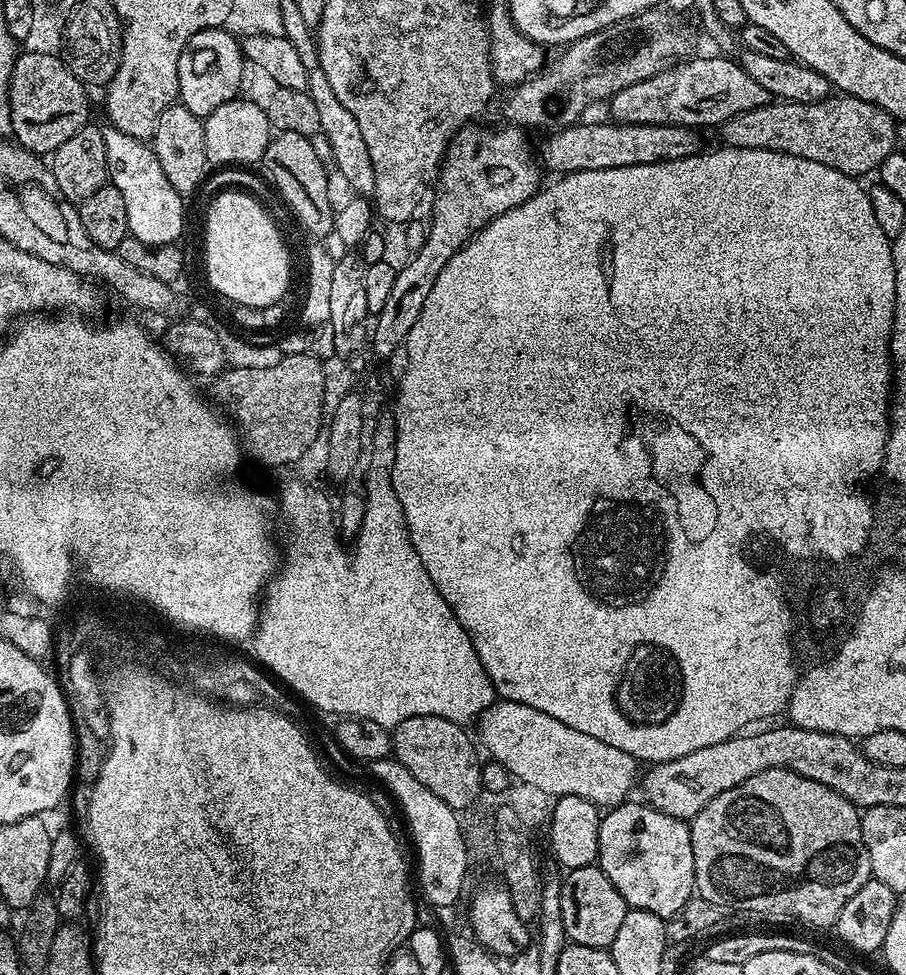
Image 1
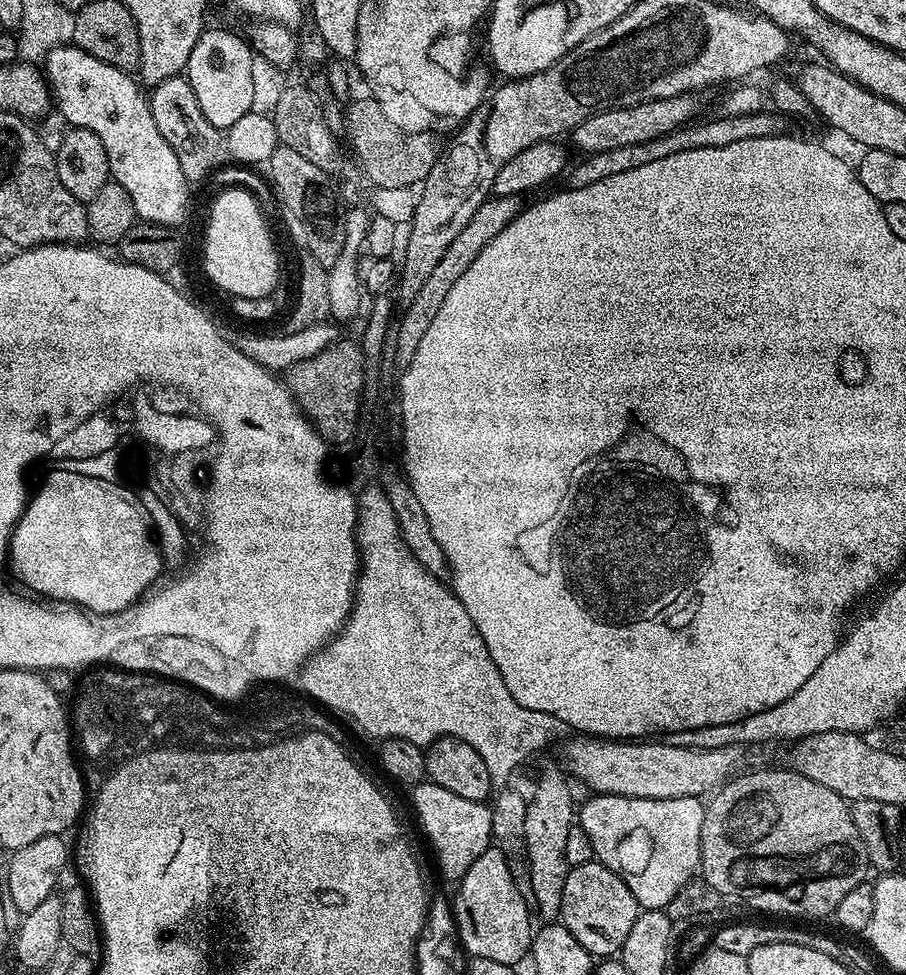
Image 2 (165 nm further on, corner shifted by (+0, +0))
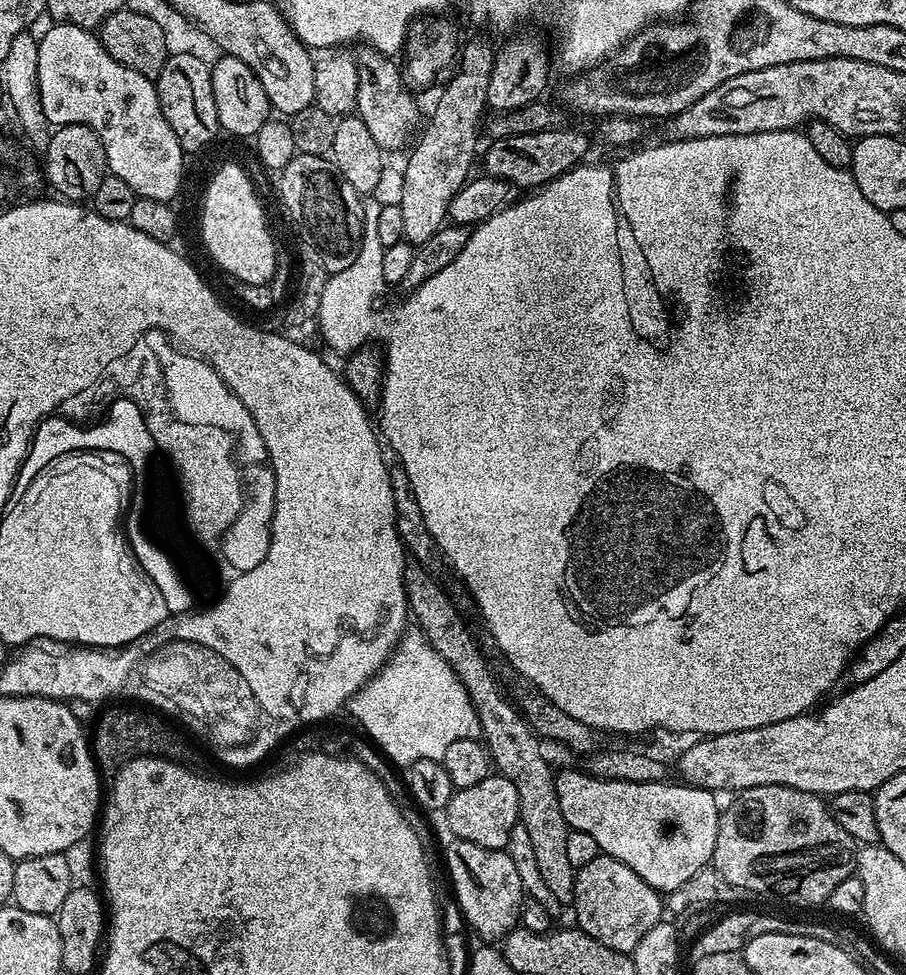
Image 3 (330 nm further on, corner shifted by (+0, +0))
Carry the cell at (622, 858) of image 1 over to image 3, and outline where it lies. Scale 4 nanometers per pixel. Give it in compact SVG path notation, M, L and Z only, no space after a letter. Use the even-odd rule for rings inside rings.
M583 770L560 772L556 776L558 803L569 829L590 834L590 838L598 842L603 855L630 866L630 870L634 870L634 874L638 874L642 882L661 894L678 890L678 886L682 886L686 878L694 878L698 870L711 865L722 811L721 805L716 805L717 793L706 788L693 788L691 784L683 782L672 783L603 780L589 776Z

